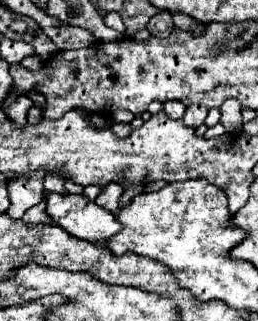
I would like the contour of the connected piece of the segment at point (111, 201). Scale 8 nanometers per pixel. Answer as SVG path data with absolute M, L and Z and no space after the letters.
M109 184L103 188L103 192L97 196L97 204L111 210L111 212L117 212L119 210L119 198L123 194L123 188L119 184Z

